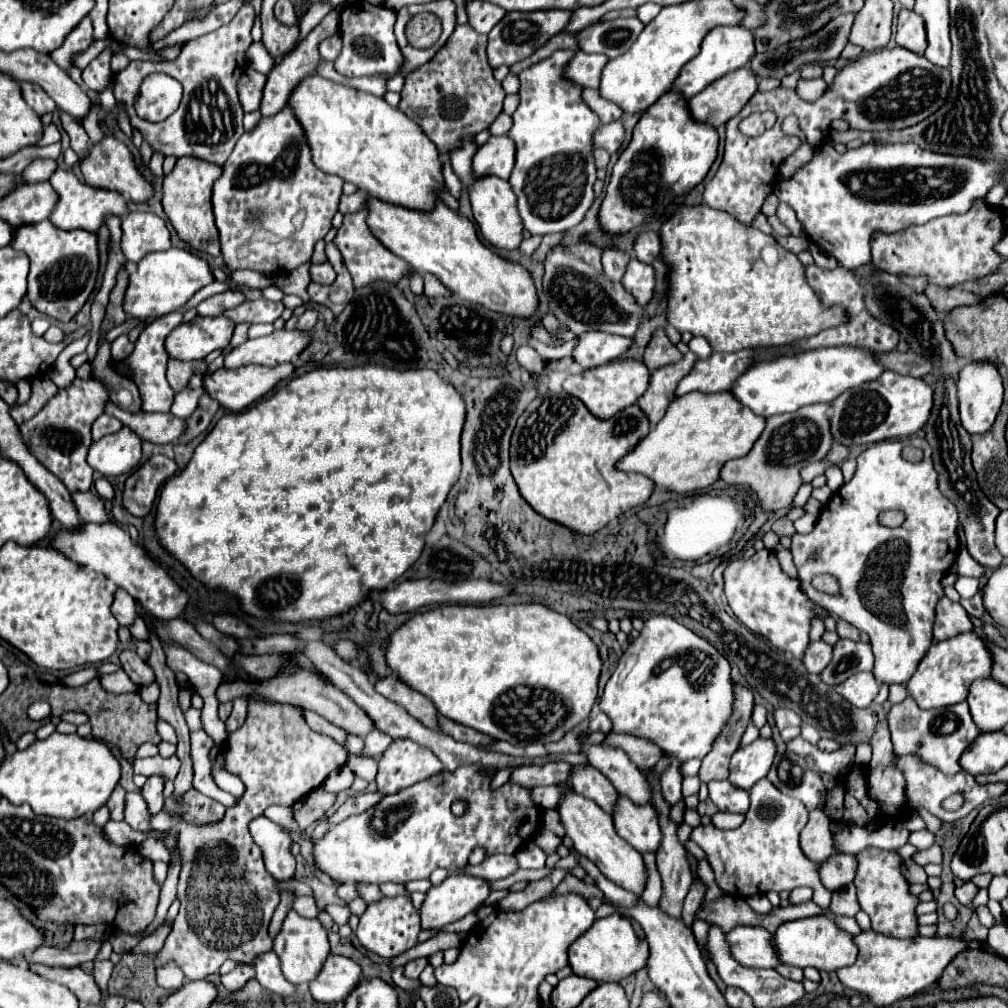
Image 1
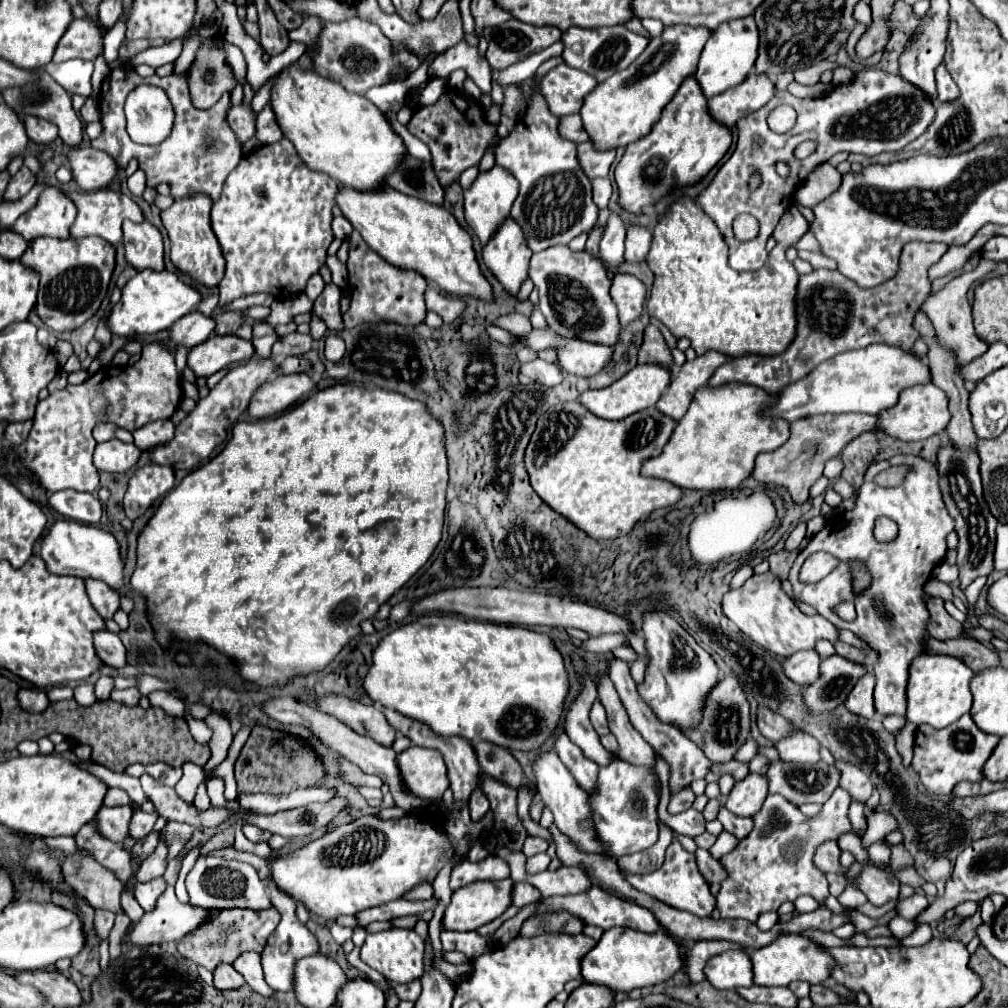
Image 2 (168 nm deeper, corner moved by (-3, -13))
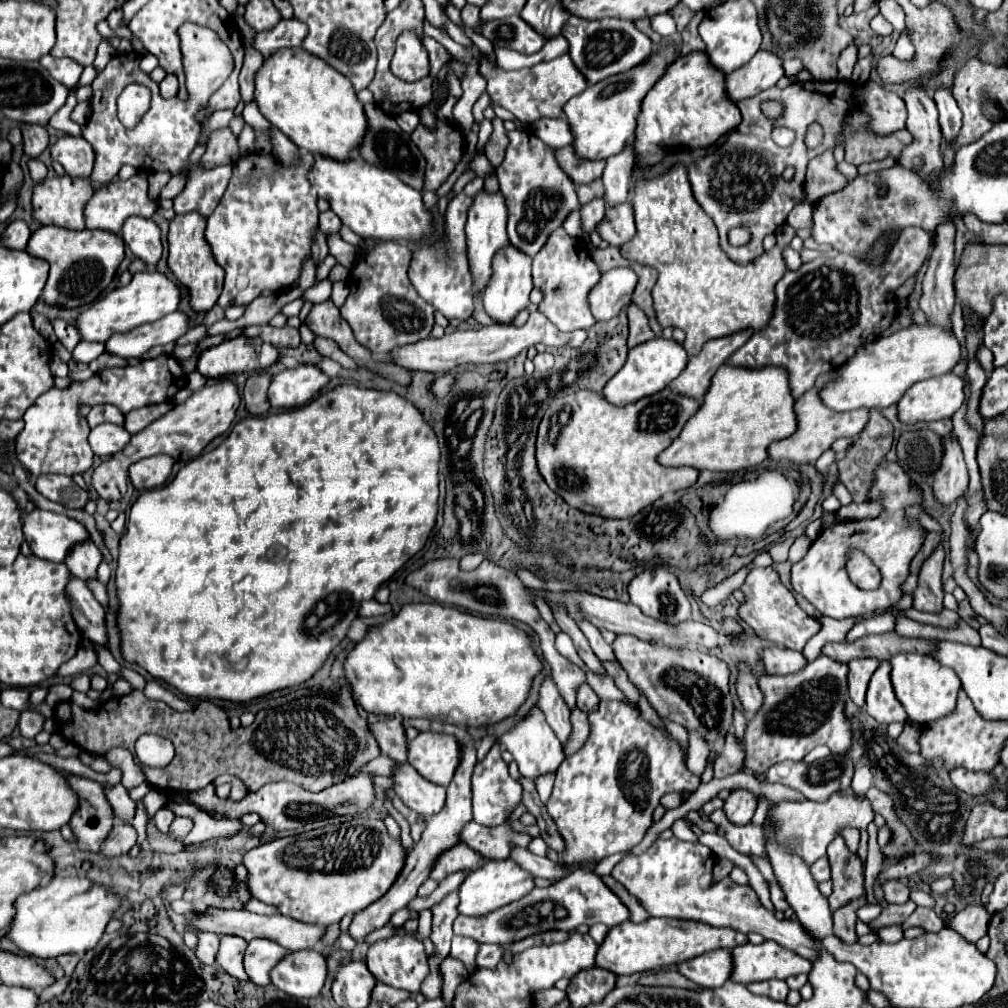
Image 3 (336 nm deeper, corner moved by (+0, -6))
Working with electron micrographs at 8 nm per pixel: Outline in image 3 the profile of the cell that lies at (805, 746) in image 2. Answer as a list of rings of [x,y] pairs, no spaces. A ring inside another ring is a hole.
[[[819,655],[793,675],[763,675],[757,679],[763,693],[761,709],[747,721],[745,729],[745,765],[751,771],[765,773],[771,765],[785,759],[801,761],[817,745],[827,745],[831,753],[843,755],[851,747],[851,725],[845,717],[847,665]]]

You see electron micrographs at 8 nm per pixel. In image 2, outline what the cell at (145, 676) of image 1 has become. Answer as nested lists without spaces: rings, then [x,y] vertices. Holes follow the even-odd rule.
[[[108,630],[94,634],[94,646],[98,656],[104,660],[104,664],[110,664],[114,668],[126,666],[126,648],[122,640],[116,634],[110,634]]]

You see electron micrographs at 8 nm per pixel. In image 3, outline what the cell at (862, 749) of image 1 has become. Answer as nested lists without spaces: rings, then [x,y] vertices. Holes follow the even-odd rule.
[[[873,822],[867,826],[869,841],[865,869],[865,887],[867,900],[871,904],[879,903],[873,893],[873,884],[882,870],[882,854],[877,843],[877,829],[878,827]]]

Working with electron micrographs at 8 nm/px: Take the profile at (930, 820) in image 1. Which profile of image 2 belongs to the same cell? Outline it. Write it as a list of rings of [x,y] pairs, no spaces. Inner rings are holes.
[[[906,720],[906,724],[894,734],[894,738],[896,738],[896,750],[900,752],[900,756],[904,758],[904,766],[912,766],[910,762],[912,762],[912,744],[914,744],[914,732],[916,732],[916,726],[914,724],[908,724],[908,720]]]

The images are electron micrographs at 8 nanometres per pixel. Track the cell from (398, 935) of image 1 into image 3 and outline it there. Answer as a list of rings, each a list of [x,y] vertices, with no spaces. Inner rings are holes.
[[[395,935],[395,937],[387,939],[387,941],[373,943],[369,947],[369,953],[367,953],[367,967],[371,969],[371,973],[375,975],[377,981],[381,981],[381,983],[385,983],[389,987],[405,989],[411,995],[419,993],[421,983],[429,975],[429,963],[427,963],[423,943],[417,941],[413,935]]]

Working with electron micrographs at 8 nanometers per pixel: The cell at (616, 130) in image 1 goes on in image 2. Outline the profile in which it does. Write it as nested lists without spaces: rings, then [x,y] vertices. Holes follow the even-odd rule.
[[[588,142],[578,144],[578,160],[580,160],[580,166],[582,166],[582,170],[590,178],[608,176],[610,164],[614,162],[614,156],[616,156],[616,150],[612,150],[612,152],[596,152],[592,148],[592,144],[588,144]]]

